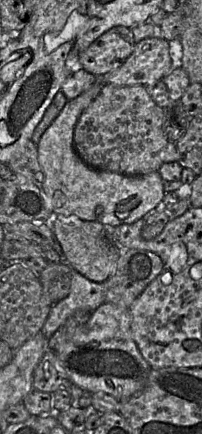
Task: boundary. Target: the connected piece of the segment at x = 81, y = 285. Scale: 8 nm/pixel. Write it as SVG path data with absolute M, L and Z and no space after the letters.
M69 267L71 285L68 295L53 304L41 333L49 339L65 322L80 311L94 311L106 301L102 282L94 282Z

